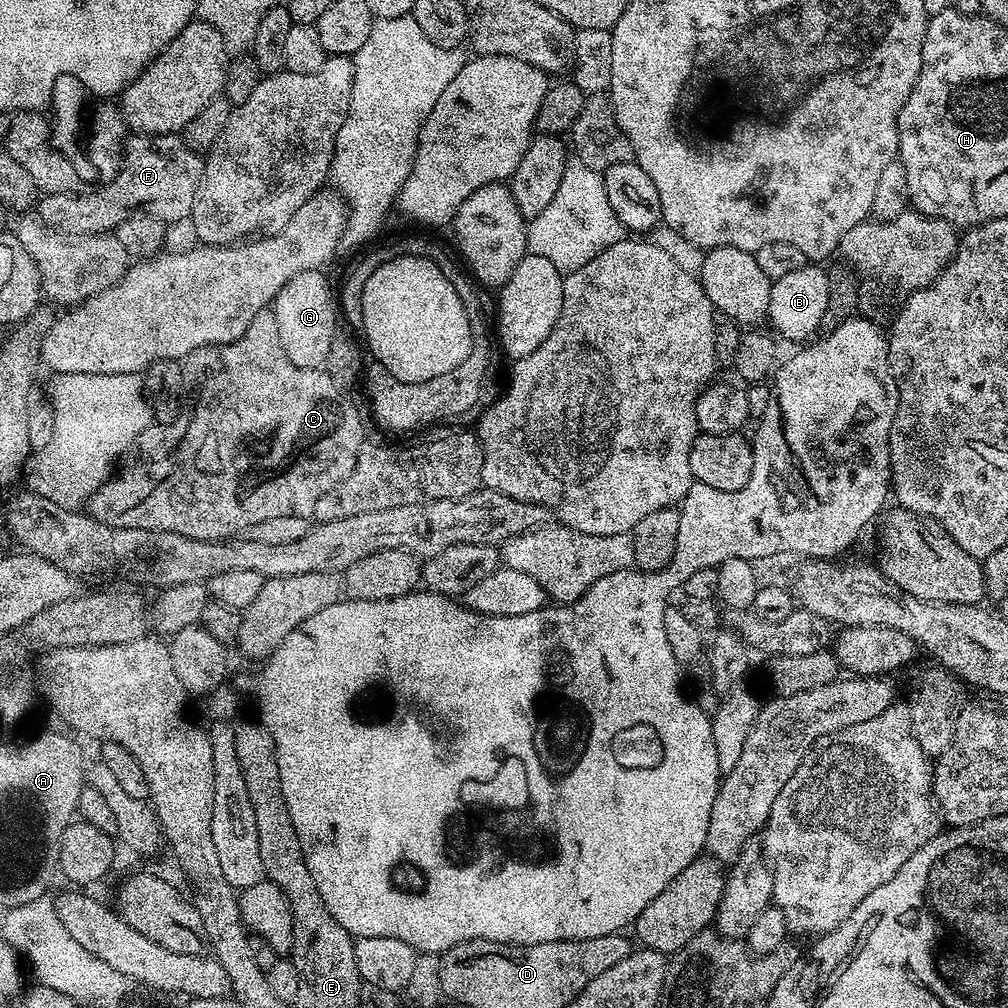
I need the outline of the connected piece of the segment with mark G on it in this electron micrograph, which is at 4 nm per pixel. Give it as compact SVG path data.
M320 270L294 274L270 305L274 318L278 318L278 338L282 342L282 350L286 350L286 358L290 358L294 366L323 366L326 354L330 354L330 342L334 342L334 334L338 330L338 296L335 291L332 293L332 284L324 274Z

